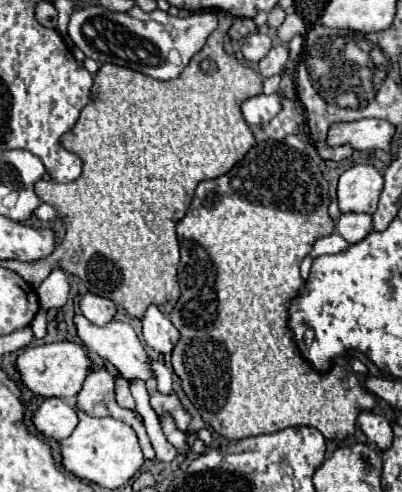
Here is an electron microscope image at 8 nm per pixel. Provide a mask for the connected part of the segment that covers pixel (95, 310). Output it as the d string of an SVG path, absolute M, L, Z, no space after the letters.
M85 293L85 295L81 297L81 313L83 313L91 323L103 327L103 325L111 323L113 317L115 317L115 303L113 303L113 301L107 301L107 299L103 299L103 297Z

